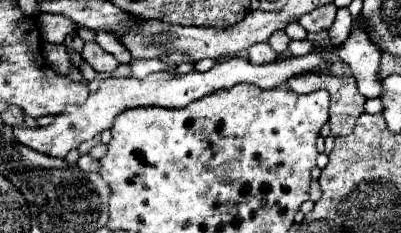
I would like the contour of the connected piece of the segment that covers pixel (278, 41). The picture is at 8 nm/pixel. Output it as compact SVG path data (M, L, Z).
M276 31L276 33L268 39L268 43L274 47L276 53L286 53L290 39L288 39L288 35L286 35L284 31Z

